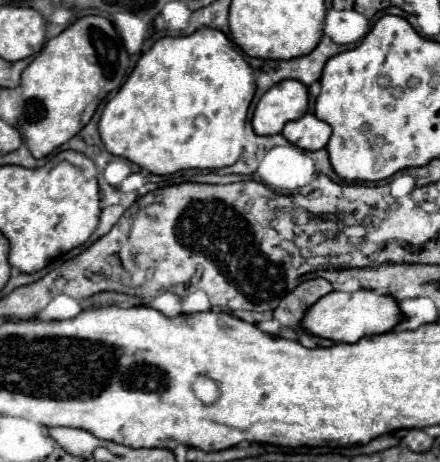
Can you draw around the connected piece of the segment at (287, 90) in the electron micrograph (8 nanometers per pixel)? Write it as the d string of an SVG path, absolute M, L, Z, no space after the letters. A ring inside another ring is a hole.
M283 80L275 84L259 100L253 114L253 130L259 136L273 136L291 120L299 120L307 112L307 86L297 80Z

